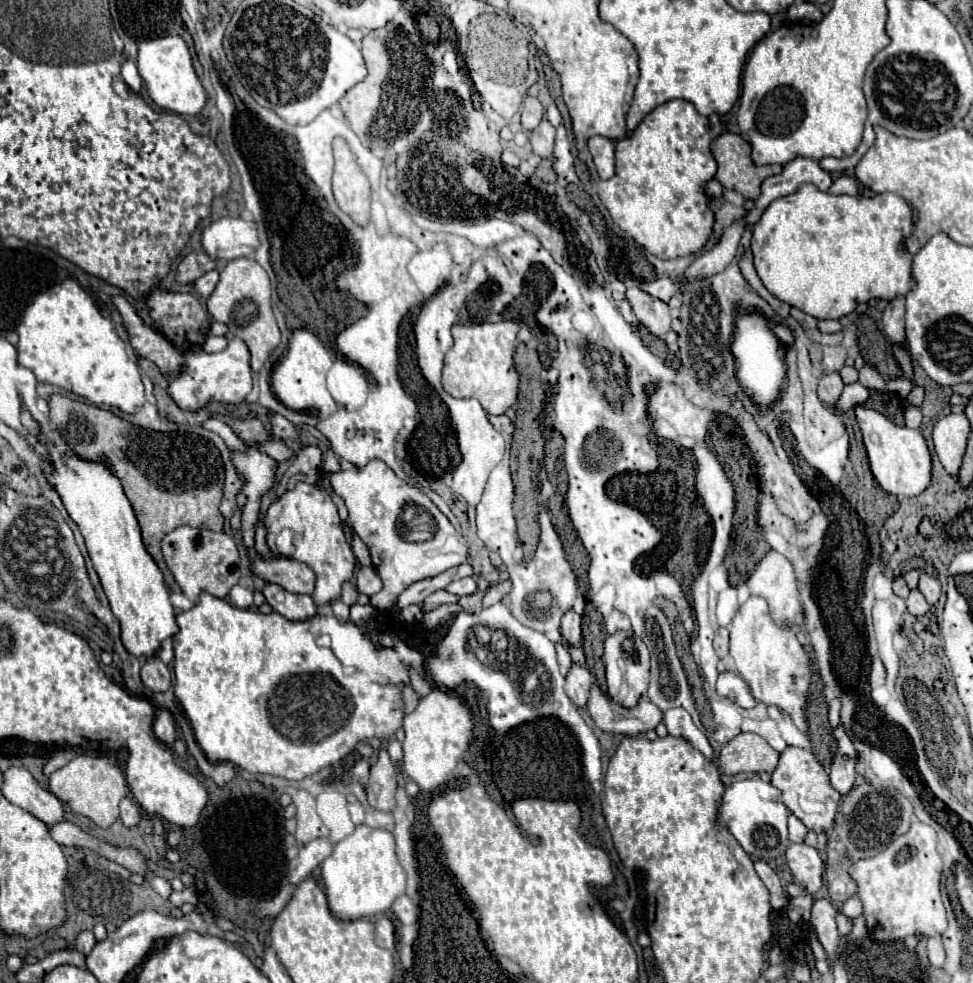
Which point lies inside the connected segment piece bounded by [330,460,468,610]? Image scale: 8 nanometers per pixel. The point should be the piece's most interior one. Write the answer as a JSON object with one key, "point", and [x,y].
{"point":[409,538]}

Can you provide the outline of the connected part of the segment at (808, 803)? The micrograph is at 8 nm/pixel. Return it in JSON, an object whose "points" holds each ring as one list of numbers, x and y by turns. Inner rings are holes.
{"points":[[788,746,780,754,780,762,772,774,772,784,782,790,782,800,788,806,788,810,800,818,810,830,814,832,828,832,834,826,834,818,838,812,840,792,836,792,830,786,828,774,822,768,822,764,814,758,810,750]]}

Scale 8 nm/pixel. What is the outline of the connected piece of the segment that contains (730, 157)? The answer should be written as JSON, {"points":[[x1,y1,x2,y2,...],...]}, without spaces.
{"points":[[730,132,720,134,712,142,712,154,718,156,716,160,718,172,714,178,724,188,736,190,748,200,756,200,760,196,762,180,772,174,780,174,782,166,780,164,762,166,762,168,754,166,750,158,750,148,752,146,738,134,730,134]]}

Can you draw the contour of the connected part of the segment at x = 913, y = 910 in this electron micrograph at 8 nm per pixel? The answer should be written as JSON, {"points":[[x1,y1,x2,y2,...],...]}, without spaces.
{"points":[[916,820,910,826,910,830,906,834,898,836,884,852,880,852,874,858,852,864,850,876,858,882,858,896,864,904,866,926,876,940,904,940,910,934,938,936,946,930,948,920,946,920,946,910,944,910,942,896,940,896,942,856,936,850,936,844,938,844,936,836,938,836,938,832,934,832,932,826]]}

